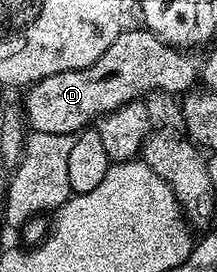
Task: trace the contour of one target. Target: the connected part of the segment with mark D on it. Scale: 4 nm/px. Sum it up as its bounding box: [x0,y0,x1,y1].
[22,28,201,134]

